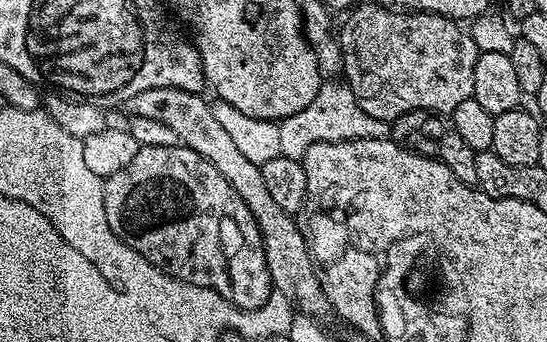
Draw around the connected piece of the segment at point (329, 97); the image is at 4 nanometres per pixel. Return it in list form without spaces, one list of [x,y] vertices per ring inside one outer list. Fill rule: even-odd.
[[[342,82],[323,83],[318,96],[306,109],[281,119],[279,123],[282,145],[280,153],[288,158],[303,159],[310,147],[320,142],[347,142],[354,139],[387,138],[391,135],[391,125],[366,115],[352,90]]]

